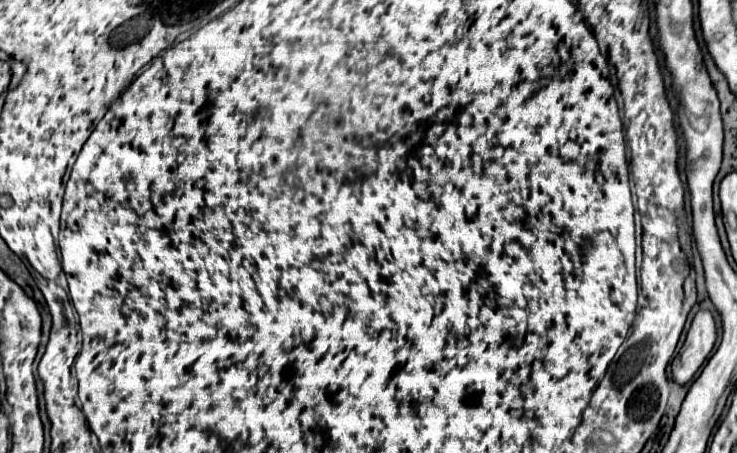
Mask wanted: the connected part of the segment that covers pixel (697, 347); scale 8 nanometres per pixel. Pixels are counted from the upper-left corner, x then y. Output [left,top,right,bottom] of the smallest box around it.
[671,311,717,385]

